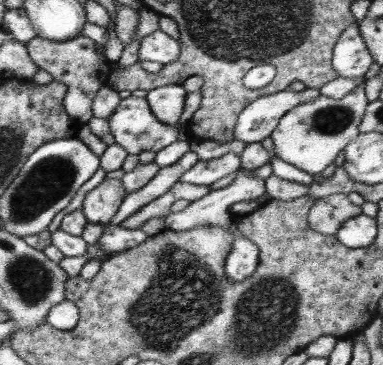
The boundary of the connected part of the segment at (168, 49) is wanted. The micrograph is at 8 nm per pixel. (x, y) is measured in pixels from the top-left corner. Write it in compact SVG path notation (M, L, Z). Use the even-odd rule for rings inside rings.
M161 30L142 39L138 50L139 61L156 61L166 65L176 61L181 52L181 43Z

